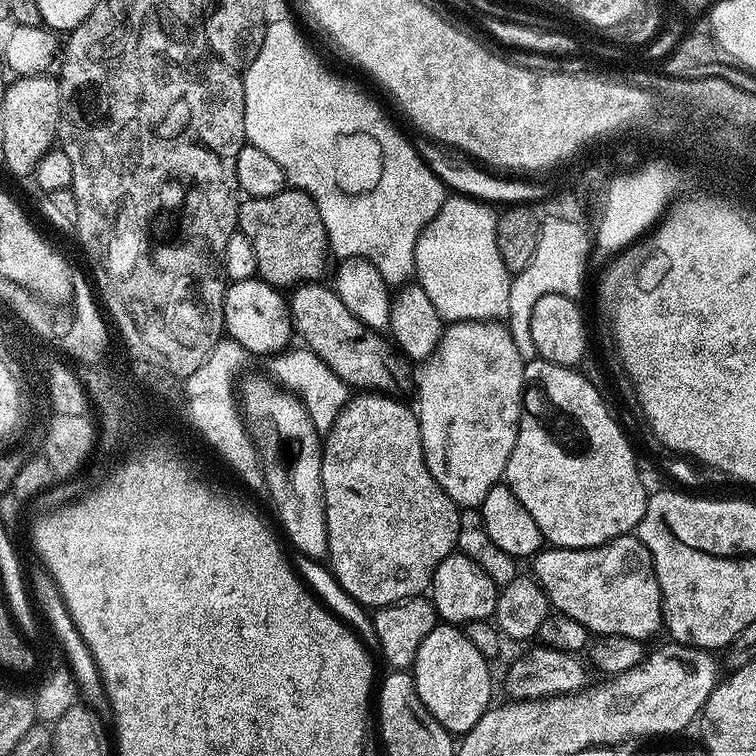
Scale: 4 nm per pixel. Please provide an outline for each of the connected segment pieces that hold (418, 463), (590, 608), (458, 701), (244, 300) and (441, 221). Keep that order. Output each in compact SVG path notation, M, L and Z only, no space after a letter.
M356 394L356 397L345 403L344 409L338 414L332 428L327 429L322 440L320 473L322 474L322 490L324 491L324 513L326 514L326 534L328 535L328 554L326 564L332 567L340 588L348 596L353 596L360 604L369 604L369 609L385 608L388 604L397 604L400 600L409 600L411 596L419 596L429 591L434 570L438 570L438 562L451 556L458 542L458 526L460 525L461 509L438 486L434 474L426 466L420 419L411 407L404 405L403 399L383 394Z
M635 534L619 536L596 548L548 546L536 553L531 564L531 575L548 596L549 605L555 611L564 612L574 618L574 622L582 622L589 633L596 636L625 636L648 642L656 631L664 628L664 600L660 596L652 555Z
M437 623L436 628L426 634L426 642L418 646L416 662L410 669L412 681L416 683L418 698L422 698L426 710L430 710L448 733L469 732L493 703L492 672L488 664L489 657L481 654L455 624Z
M259 278L229 283L224 295L224 330L227 339L238 342L245 353L271 357L285 351L294 340L292 310L285 293Z
M452 194L447 197L438 214L416 239L414 276L426 290L426 298L434 302L441 320L503 321L510 310L510 286L513 273L509 272L502 254L498 254L496 237L497 213L483 200Z

